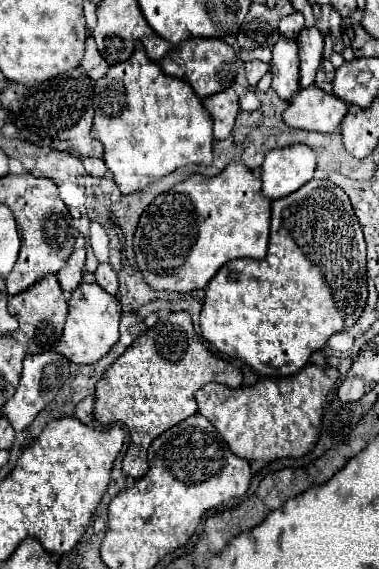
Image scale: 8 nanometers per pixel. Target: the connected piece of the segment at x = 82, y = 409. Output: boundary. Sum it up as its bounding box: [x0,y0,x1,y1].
[74,397,94,425]

